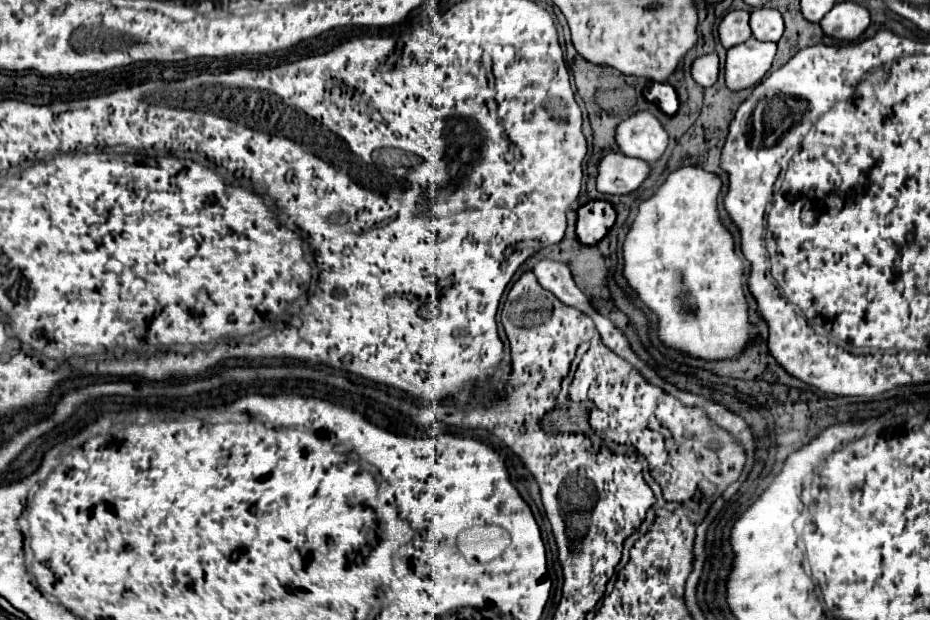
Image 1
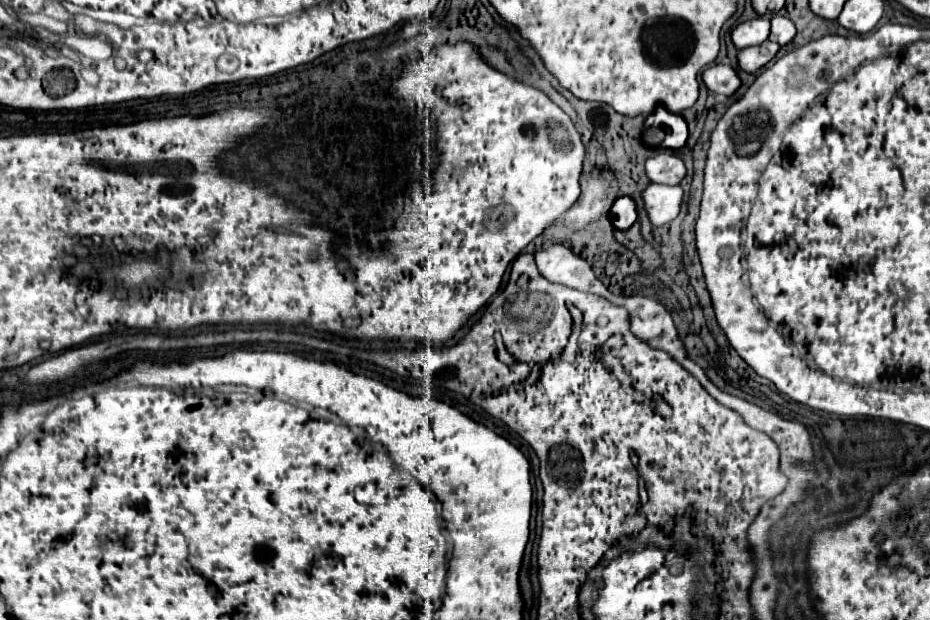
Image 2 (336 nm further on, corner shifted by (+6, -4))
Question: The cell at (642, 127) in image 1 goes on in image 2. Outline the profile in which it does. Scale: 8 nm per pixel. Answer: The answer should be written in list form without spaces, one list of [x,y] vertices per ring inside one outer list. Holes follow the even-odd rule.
[[[664,150],[646,160],[646,174],[652,182],[672,186],[672,184],[680,184],[680,180],[686,174],[686,168],[676,154],[670,154]]]

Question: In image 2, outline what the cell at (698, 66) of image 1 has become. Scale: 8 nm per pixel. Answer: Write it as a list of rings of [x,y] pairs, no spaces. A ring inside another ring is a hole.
[[[714,64],[714,66],[708,66],[704,72],[702,72],[702,80],[706,84],[706,88],[710,92],[716,92],[716,94],[724,94],[724,96],[730,96],[736,92],[736,88],[740,86],[740,78],[738,74],[734,72],[732,66],[724,66],[724,64]]]

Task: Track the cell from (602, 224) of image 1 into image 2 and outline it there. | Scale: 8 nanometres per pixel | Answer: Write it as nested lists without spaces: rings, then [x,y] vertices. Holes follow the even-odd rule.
[[[620,196],[614,202],[612,210],[610,210],[610,220],[612,220],[614,228],[628,230],[634,224],[634,220],[636,220],[636,206],[634,206],[634,202],[630,198],[626,198],[626,196]]]

